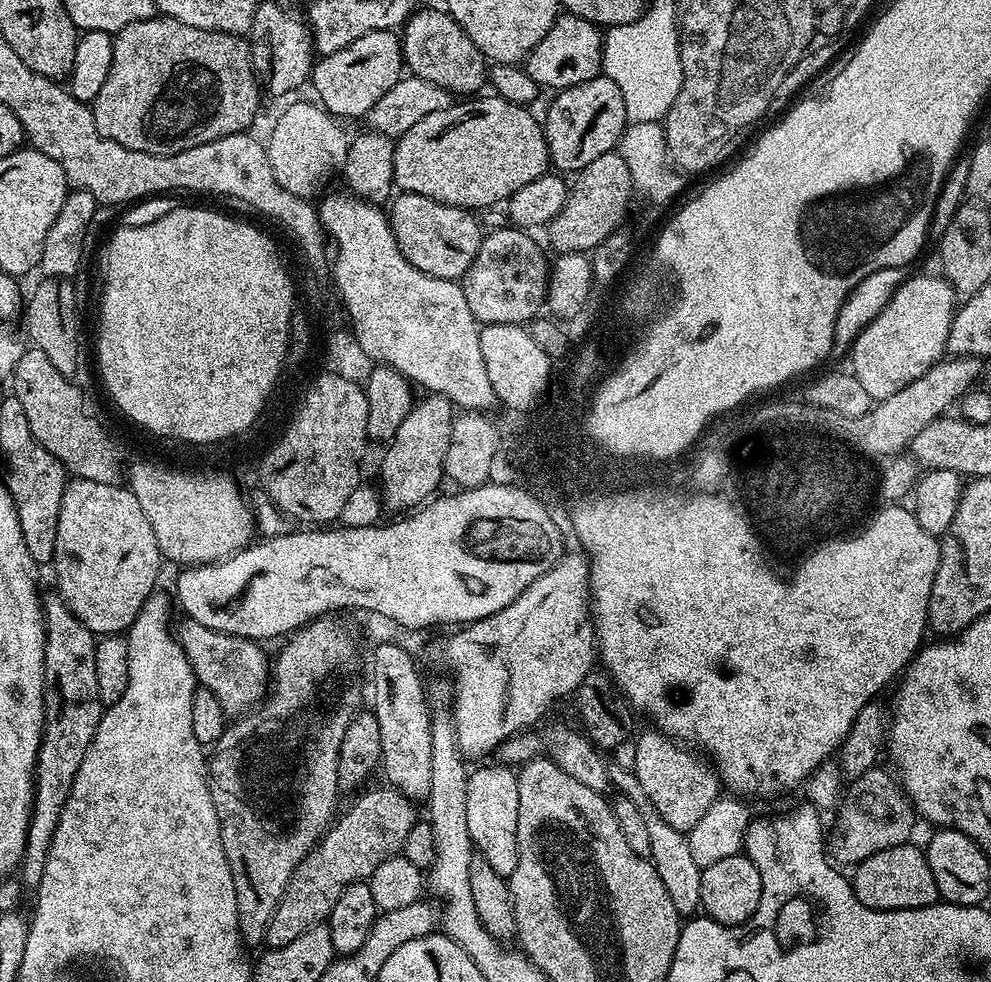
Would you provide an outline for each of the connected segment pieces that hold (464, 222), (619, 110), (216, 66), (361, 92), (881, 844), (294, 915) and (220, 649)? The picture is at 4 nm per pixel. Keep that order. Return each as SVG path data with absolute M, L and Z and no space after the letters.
M400 192L391 204L392 233L400 253L415 268L443 280L459 281L467 274L486 235L481 221L469 209L434 202L434 198L413 192Z
M601 74L590 78L590 82L578 82L578 86L561 88L553 96L556 97L548 113L542 116L548 158L553 169L564 174L578 174L590 166L594 158L602 158L602 154L613 151L619 145L630 121L622 90L618 90L610 77Z
M163 14L134 22L115 33L114 58L102 90L90 102L94 126L101 136L130 150L169 156L223 136L245 131L262 99L262 88L253 71L250 44L234 32L198 30Z
M371 32L329 56L320 56L312 65L310 81L317 90L315 99L336 118L367 117L368 111L399 82L402 75L402 44L397 33Z
M877 766L847 785L846 805L839 807L836 829L830 832L830 856L837 865L855 866L870 858L870 854L878 854L878 850L906 844L913 839L918 813L905 796L899 779L889 772L883 766Z
M383 787L361 791L360 801L329 827L320 837L319 844L294 870L264 932L263 943L269 949L286 946L314 925L324 924L346 886L367 881L382 862L403 849L406 834L410 834L418 824L417 805L398 789Z
M187 618L181 621L180 625L175 625L174 635L190 662L197 685L210 690L210 694L222 702L225 717L238 718L245 710L257 707L270 688L270 660L261 649L263 647L257 641L210 630L202 626L202 622Z

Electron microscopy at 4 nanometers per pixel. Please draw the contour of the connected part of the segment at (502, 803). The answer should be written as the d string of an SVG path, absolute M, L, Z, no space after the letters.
M499 762L488 764L485 768L472 768L466 782L466 826L470 830L470 838L475 851L502 877L514 874L514 866L518 866L518 782L517 773L511 767Z

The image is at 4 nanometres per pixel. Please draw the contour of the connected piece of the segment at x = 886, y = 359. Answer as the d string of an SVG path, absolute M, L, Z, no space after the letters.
M909 275L888 305L865 326L850 348L851 370L859 370L864 388L883 400L921 378L945 355L958 296L943 275Z

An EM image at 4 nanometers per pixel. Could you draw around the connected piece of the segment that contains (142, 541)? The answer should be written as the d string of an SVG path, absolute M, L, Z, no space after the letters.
M69 479L64 485L62 494L62 510L58 510L58 538L54 546L54 554L50 565L51 571L56 571L55 591L64 600L64 605L86 625L97 637L114 636L127 633L128 627L134 622L138 610L146 602L146 598L157 591L156 579L160 576L160 547L154 538L154 530L150 530L150 522L146 522L146 514L142 514L142 506L138 506L138 498L126 486L107 484L106 482L90 482L89 480Z

